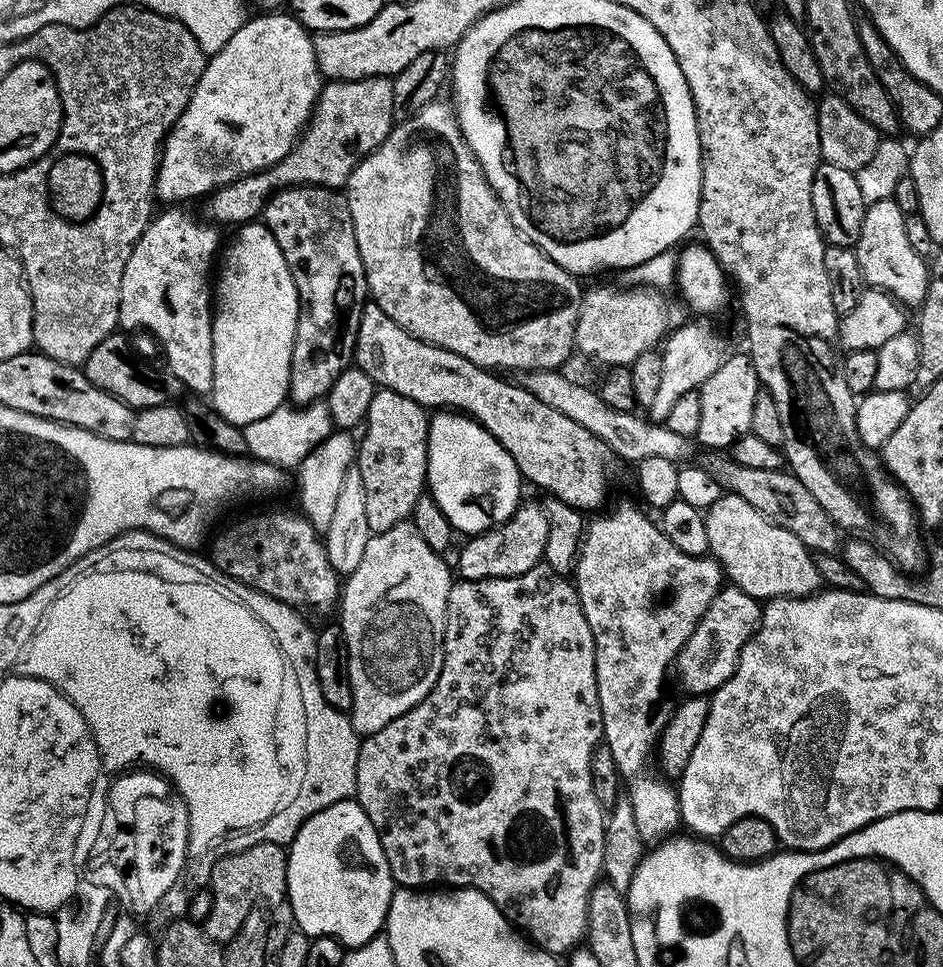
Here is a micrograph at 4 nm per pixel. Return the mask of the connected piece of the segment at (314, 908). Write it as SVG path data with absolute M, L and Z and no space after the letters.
M355 798L318 810L298 830L287 849L288 901L295 927L309 938L333 936L345 949L361 948L381 935L394 881L378 830Z

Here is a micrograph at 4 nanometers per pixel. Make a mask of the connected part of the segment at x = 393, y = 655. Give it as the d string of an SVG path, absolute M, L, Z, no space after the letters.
M405 522L398 526L390 526L390 530L385 532L369 535L366 542L366 551L362 553L362 562L358 562L355 570L347 573L346 579L343 581L338 601L338 613L340 612L338 623L346 638L348 669L350 670L350 690L354 690L354 702L352 703L352 711L350 713L352 725L362 738L382 730L382 726L390 726L390 722L394 722L394 718L398 718L402 714L406 714L406 710L418 706L418 702L422 702L422 698L426 698L426 694L430 694L430 690L438 682L438 674L442 670L442 662L444 661L446 602L450 598L450 590L454 583L454 572L452 576L452 572L448 569L448 564L444 559L445 557L441 553L436 552L430 546L426 546L426 542L422 539L422 534L418 534L418 530L412 523Z

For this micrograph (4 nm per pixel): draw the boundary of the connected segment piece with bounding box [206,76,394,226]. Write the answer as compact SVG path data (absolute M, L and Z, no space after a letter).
M371 76L370 78L362 78L361 80L328 80L327 83L321 87L320 97L316 100L316 105L312 107L312 116L308 119L308 123L304 126L304 131L299 140L296 141L296 145L290 150L290 154L286 154L286 158L282 158L274 166L264 168L261 172L252 172L248 176L242 176L240 179L230 182L229 184L223 184L220 188L217 188L215 192L211 193L207 197L206 203L208 203L208 212L213 216L211 219L215 221L217 225L220 224L233 224L233 226L239 226L252 221L255 221L257 217L264 211L264 205L275 192L279 192L282 188L297 188L299 184L313 184L319 188L335 188L337 190L343 189L347 185L350 174L354 174L354 170L358 166L360 160L364 160L369 156L374 149L378 146L382 146L382 142L387 136L392 133L394 127L394 86L391 79L386 76Z

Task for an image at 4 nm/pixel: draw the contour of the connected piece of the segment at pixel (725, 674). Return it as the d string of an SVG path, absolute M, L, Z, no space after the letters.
M735 586L721 587L720 593L710 602L710 606L694 626L690 638L676 655L674 672L680 675L680 684L685 693L693 696L711 694L722 687L734 674L738 658L746 642L756 633L760 626L761 601L755 600L741 588Z

